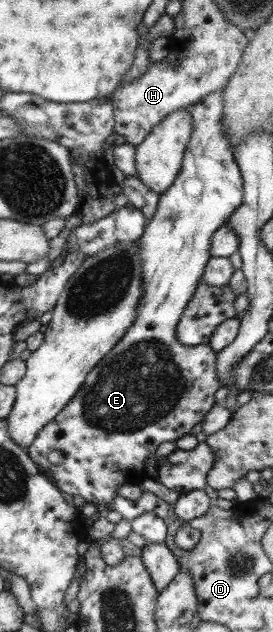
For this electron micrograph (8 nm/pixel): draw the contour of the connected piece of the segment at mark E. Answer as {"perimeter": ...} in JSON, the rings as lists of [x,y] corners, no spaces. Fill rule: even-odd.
{"perimeter":[[[223,89],[211,92],[211,94],[207,94],[207,96],[203,97],[201,101],[187,108],[191,117],[191,134],[183,153],[183,161],[181,162],[179,174],[175,177],[173,184],[166,191],[159,194],[157,209],[155,213],[153,213],[153,217],[146,221],[141,235],[142,237],[139,239],[141,297],[139,297],[139,305],[137,305],[137,309],[135,309],[135,319],[131,321],[131,325],[129,329],[123,333],[123,337],[120,337],[119,341],[116,341],[115,345],[111,347],[111,349],[97,362],[97,365],[85,376],[85,381],[75,396],[71,397],[64,405],[64,408],[60,409],[59,413],[57,413],[51,421],[48,421],[39,429],[31,445],[25,449],[29,459],[37,466],[37,469],[42,474],[45,474],[45,477],[51,480],[59,491],[64,491],[72,496],[80,495],[83,497],[85,503],[105,505],[107,509],[111,509],[111,498],[117,494],[116,491],[120,485],[129,484],[140,486],[143,479],[147,478],[147,475],[151,473],[151,470],[144,464],[147,455],[153,454],[159,443],[163,443],[163,441],[173,442],[180,437],[190,435],[193,425],[201,422],[203,415],[205,415],[215,403],[214,394],[220,389],[220,383],[218,383],[217,376],[215,376],[216,353],[207,346],[189,349],[188,346],[179,343],[177,337],[175,337],[175,328],[177,327],[177,322],[181,317],[185,305],[187,305],[187,302],[191,299],[195,291],[195,287],[197,287],[199,278],[204,271],[205,263],[210,259],[209,249],[211,233],[218,227],[223,226],[227,217],[229,217],[229,215],[235,211],[235,207],[241,203],[242,178],[236,161],[234,160],[234,155],[230,150],[230,144],[228,137],[226,137],[224,126],[222,125],[223,96],[221,95],[223,95]],[[53,449],[59,449],[67,459],[63,459],[59,465],[51,465],[47,459],[39,459],[39,457],[45,457],[45,455],[47,455],[49,451],[53,451]]]}

